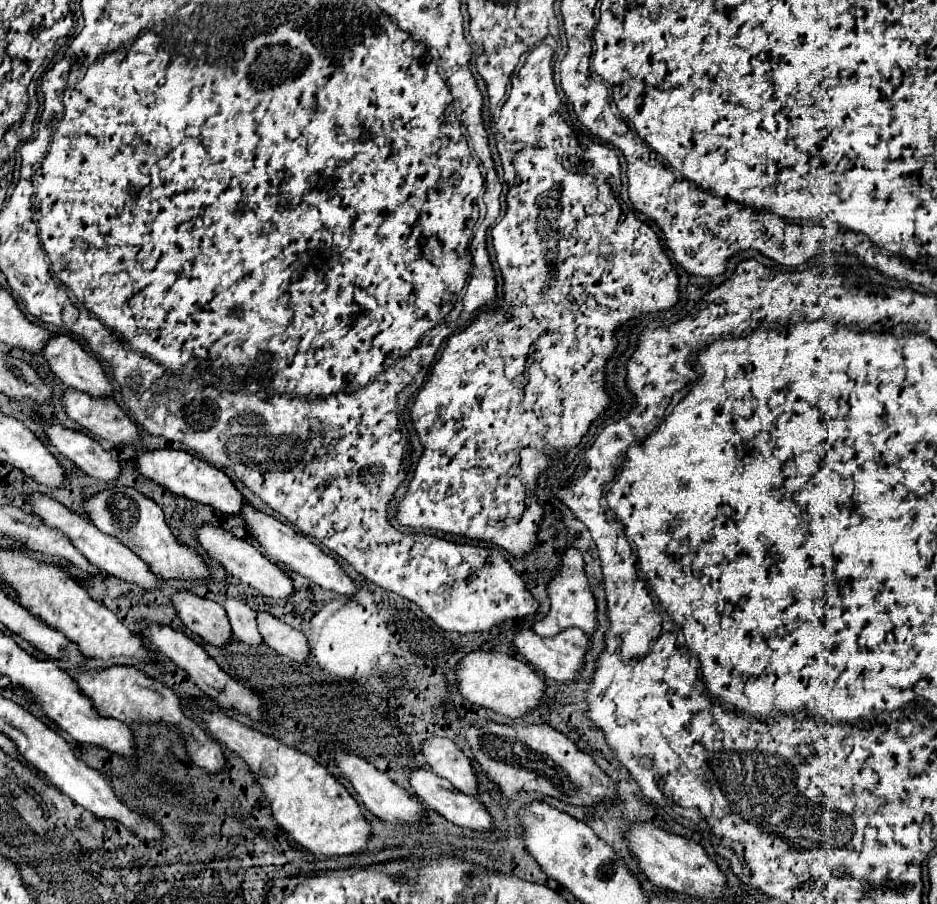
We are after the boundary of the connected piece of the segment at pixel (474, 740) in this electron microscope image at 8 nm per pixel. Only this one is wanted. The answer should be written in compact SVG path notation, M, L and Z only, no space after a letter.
M486 719L468 727L466 741L472 749L474 761L508 797L516 791L540 791L564 803L588 807L614 795L612 781L592 761L592 757L582 753L566 735L554 731L546 723L508 725Z

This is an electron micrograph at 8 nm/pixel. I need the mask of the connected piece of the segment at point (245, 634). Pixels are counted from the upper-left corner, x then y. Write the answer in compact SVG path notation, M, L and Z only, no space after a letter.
M226 597L222 601L222 607L226 609L226 615L228 615L230 627L232 627L232 635L236 639L244 641L252 649L262 643L262 637L256 629L256 611L252 611L246 603L242 603L236 597Z

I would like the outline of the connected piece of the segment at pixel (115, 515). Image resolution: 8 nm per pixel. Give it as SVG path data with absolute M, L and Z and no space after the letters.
M108 487L102 489L88 499L84 499L86 517L104 533L116 537L122 545L134 551L152 573L162 575L164 579L208 579L208 567L204 565L202 557L176 541L172 531L164 521L162 509L146 495L136 491L134 487Z

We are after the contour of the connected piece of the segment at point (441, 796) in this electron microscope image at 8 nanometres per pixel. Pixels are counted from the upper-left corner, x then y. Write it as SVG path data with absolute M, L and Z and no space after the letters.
M414 769L410 773L410 787L424 805L434 809L448 821L474 831L492 829L492 817L486 813L484 805L478 799L454 789L452 783L434 775L432 771Z

